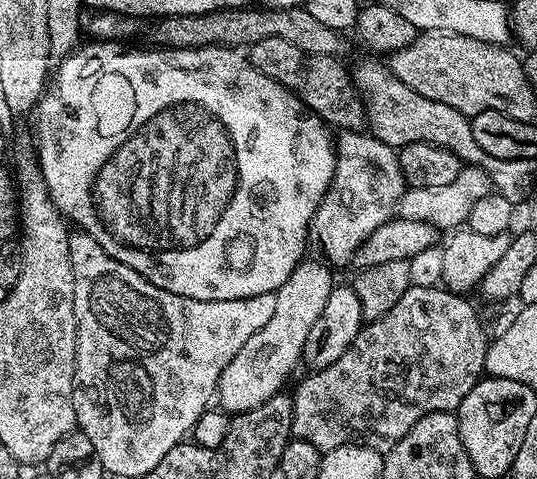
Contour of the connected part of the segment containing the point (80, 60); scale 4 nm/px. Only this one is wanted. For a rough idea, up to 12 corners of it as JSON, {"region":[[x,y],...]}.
{"region":[[220,47],[61,57],[36,159],[160,290],[277,292],[334,181]]}

